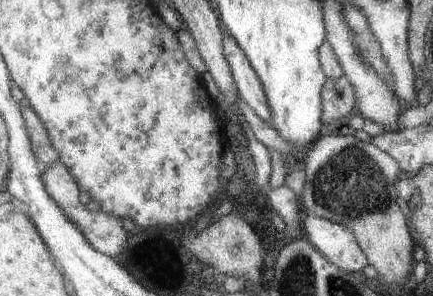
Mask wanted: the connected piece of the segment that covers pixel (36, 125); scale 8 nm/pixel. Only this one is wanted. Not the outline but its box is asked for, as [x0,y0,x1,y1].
[20,105,59,166]

